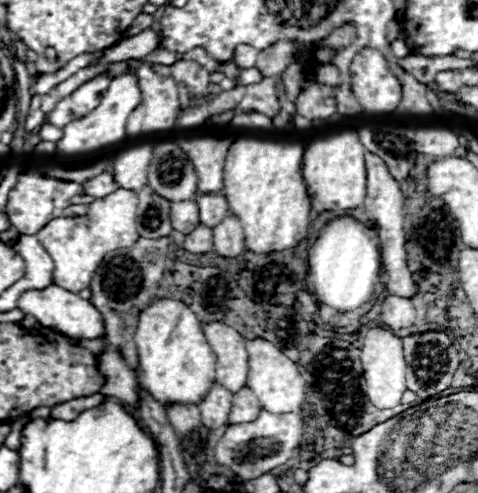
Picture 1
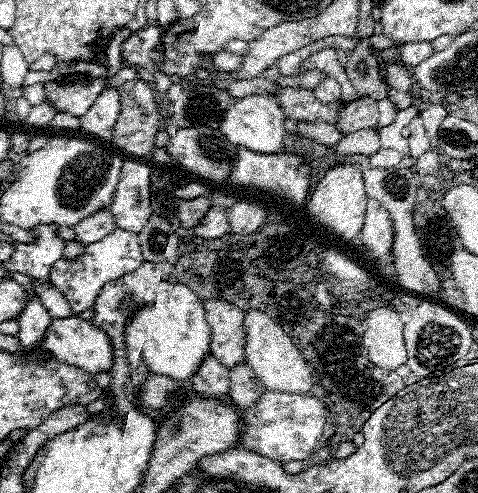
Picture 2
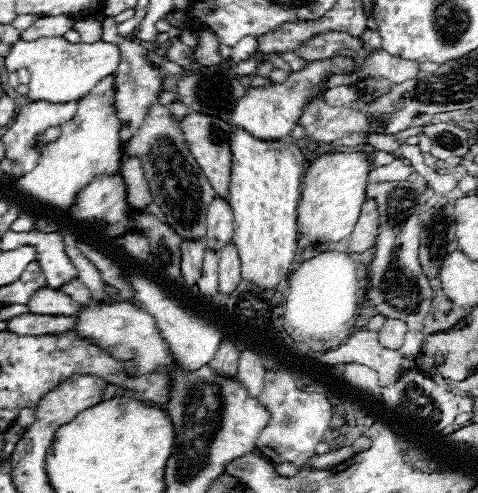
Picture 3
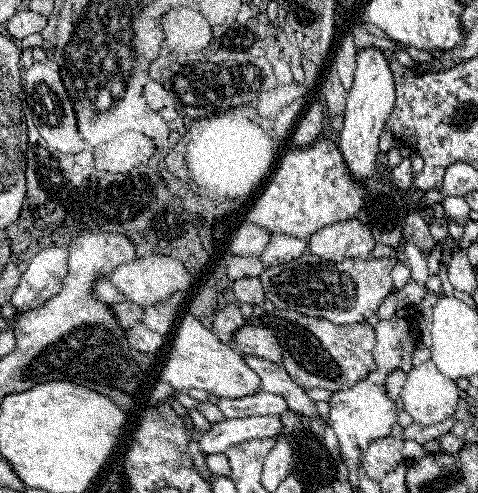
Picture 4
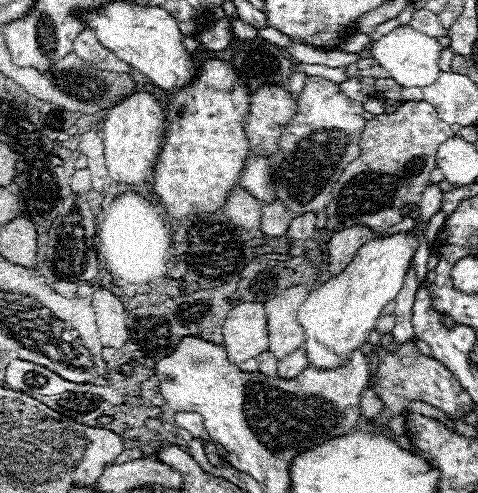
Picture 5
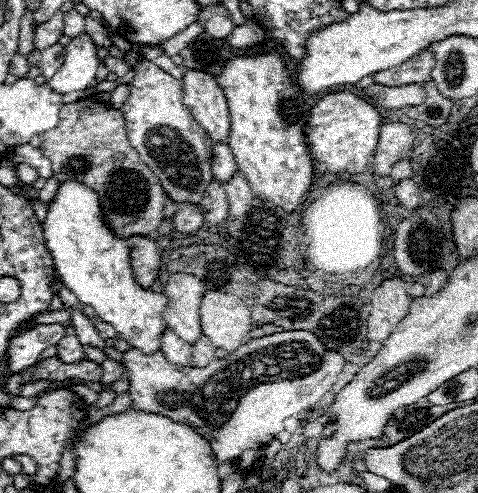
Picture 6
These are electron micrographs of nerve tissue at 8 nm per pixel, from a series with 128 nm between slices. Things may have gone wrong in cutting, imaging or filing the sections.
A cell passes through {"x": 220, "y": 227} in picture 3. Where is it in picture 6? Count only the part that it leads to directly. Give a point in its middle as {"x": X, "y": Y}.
{"x": 224, "y": 164}

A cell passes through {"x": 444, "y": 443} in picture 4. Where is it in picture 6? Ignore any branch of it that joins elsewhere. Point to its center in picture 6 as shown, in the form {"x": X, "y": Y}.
{"x": 3, "y": 42}

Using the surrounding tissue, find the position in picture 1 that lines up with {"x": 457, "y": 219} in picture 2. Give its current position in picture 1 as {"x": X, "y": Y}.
{"x": 460, "y": 199}

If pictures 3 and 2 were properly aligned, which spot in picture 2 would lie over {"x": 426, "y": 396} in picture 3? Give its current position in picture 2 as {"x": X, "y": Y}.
{"x": 445, "y": 333}

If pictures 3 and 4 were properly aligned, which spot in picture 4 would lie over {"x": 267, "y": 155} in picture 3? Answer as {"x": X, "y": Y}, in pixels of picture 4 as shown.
{"x": 330, "y": 182}

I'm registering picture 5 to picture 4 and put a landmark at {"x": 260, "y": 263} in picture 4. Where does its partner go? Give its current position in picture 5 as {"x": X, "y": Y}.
{"x": 273, "y": 215}

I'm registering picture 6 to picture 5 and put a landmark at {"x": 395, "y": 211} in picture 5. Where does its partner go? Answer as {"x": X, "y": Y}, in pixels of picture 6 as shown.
{"x": 90, "y": 223}

